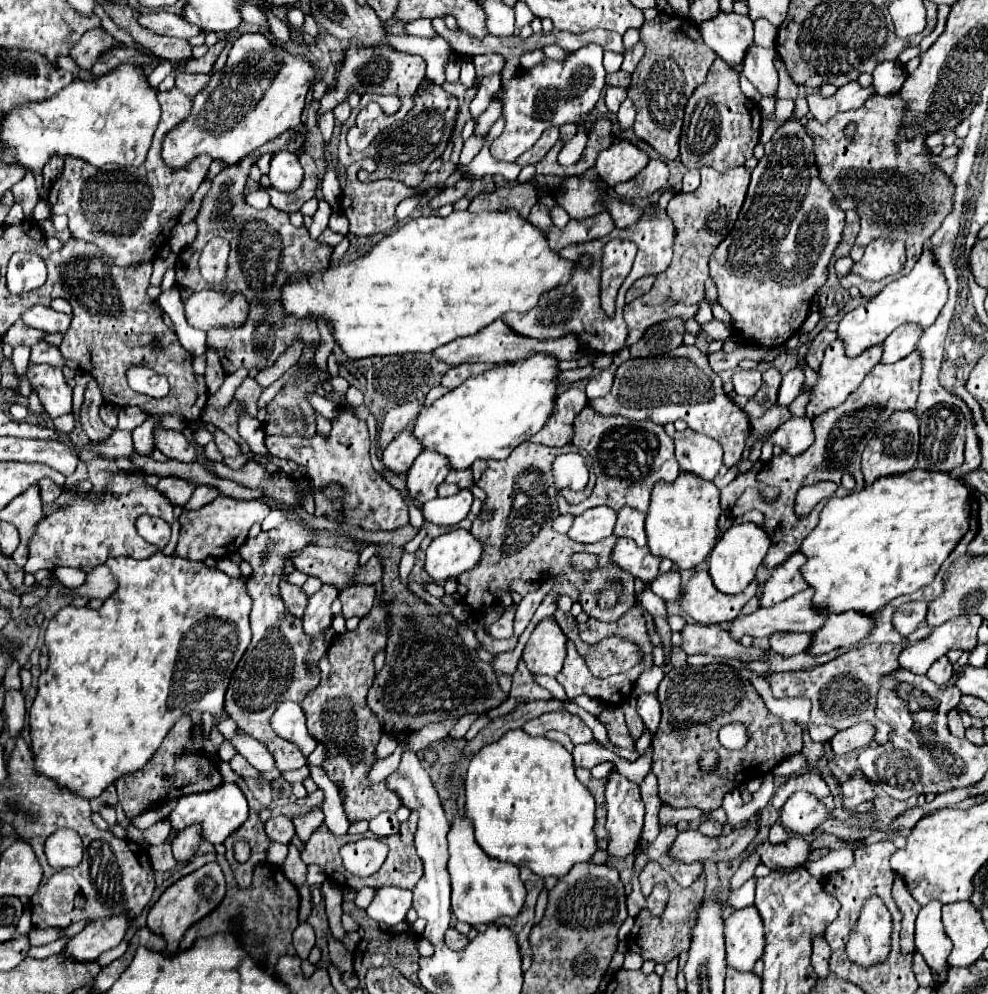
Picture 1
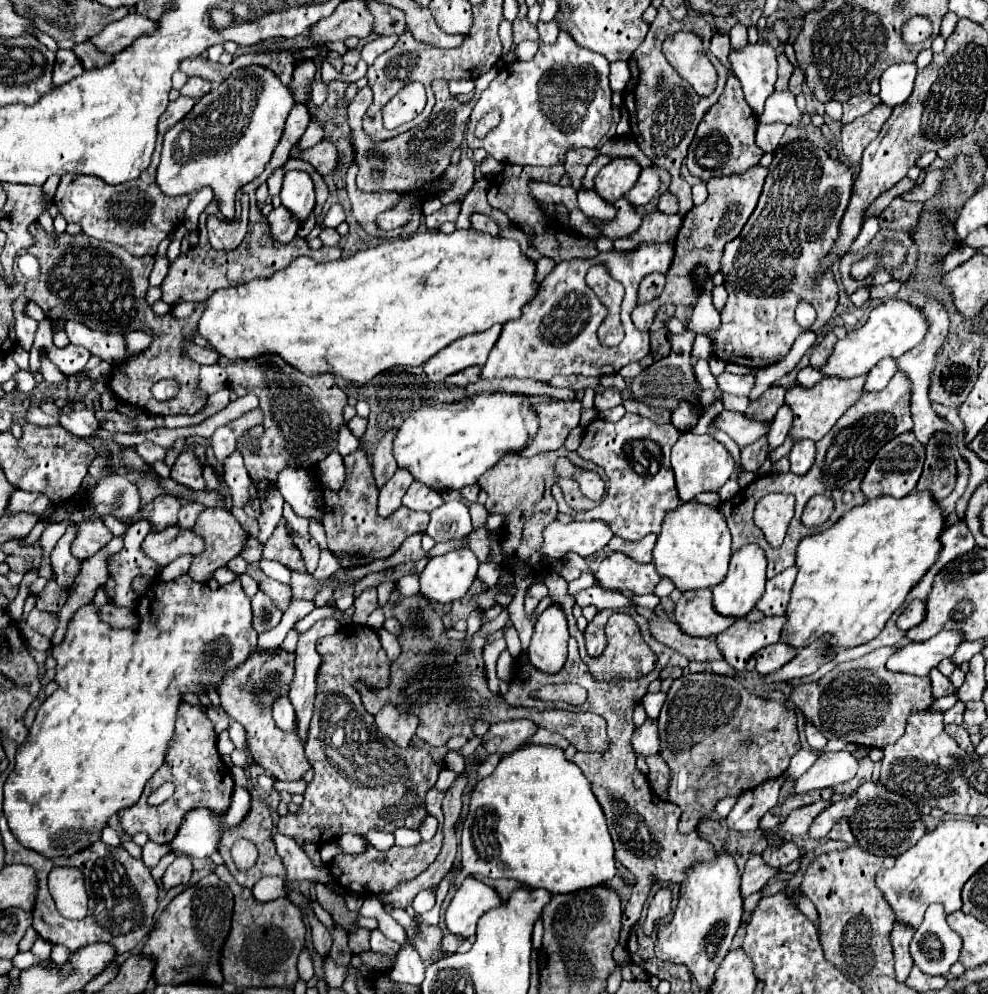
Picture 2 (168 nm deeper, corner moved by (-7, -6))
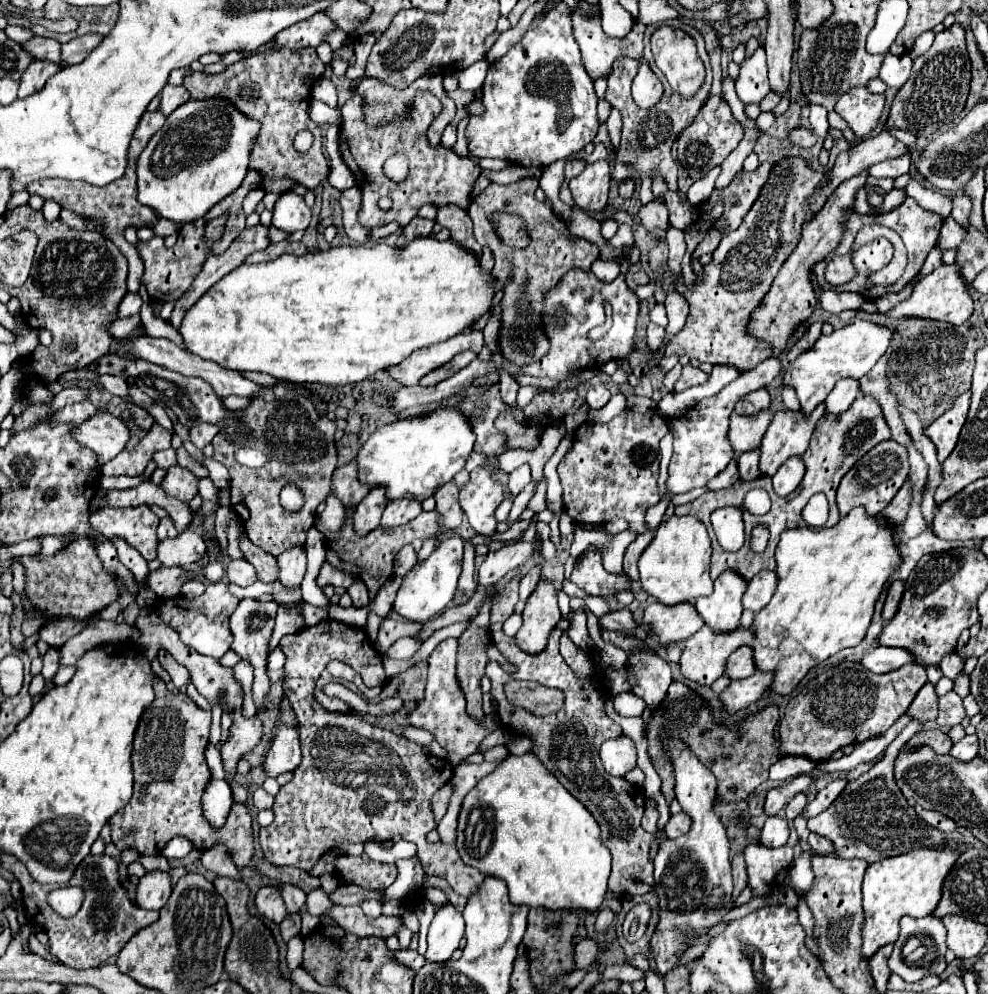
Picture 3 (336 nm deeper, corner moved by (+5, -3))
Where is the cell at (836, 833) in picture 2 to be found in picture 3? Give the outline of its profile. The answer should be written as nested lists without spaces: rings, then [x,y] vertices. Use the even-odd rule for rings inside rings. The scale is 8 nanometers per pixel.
[[[815,833],[809,835],[809,845],[811,845],[813,853],[817,853],[817,855],[825,855],[825,853],[829,853],[833,849],[833,843],[829,843],[825,837],[819,837]]]

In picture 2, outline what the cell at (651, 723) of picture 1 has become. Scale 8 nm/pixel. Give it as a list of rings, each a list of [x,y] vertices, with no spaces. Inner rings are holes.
[[[647,718],[631,736],[631,744],[633,750],[641,756],[649,756],[659,752],[659,728],[657,728],[657,720]]]

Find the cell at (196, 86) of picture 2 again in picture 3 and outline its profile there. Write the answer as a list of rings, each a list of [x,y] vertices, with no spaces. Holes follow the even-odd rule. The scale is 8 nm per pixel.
[[[165,85],[165,89],[161,91],[161,105],[159,109],[169,115],[173,113],[179,105],[187,103],[191,97],[189,97],[189,91],[185,91],[183,87],[173,87],[173,85]]]

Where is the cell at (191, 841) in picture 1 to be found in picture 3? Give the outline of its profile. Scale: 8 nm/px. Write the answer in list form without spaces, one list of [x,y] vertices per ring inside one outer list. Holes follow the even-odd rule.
[[[153,871],[141,877],[137,885],[137,895],[135,895],[135,905],[141,909],[155,909],[159,911],[171,895],[171,879],[169,873],[163,871]]]

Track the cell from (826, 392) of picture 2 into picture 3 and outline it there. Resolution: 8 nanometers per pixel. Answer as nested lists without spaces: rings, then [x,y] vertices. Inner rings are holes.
[[[821,403],[811,417],[805,417],[801,411],[777,411],[763,441],[761,441],[761,457],[759,469],[761,475],[773,477],[775,471],[789,459],[801,457],[809,447],[811,433],[817,421],[823,417],[825,405]]]

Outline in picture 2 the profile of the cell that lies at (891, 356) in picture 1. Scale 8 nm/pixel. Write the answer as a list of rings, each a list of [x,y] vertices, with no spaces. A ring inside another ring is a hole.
[[[889,358],[881,360],[881,364],[877,364],[869,372],[865,390],[883,390],[889,384],[889,380],[893,378],[895,372],[897,372],[897,360],[889,360]]]

